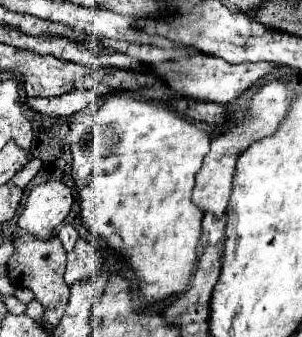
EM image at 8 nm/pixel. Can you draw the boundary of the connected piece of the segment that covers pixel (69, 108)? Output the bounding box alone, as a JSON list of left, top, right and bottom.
[26,90,100,116]

